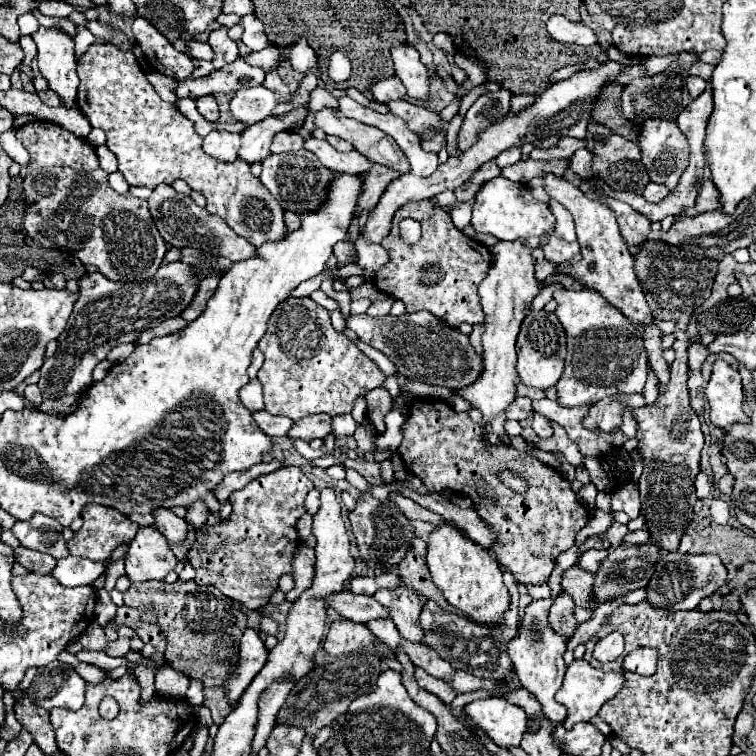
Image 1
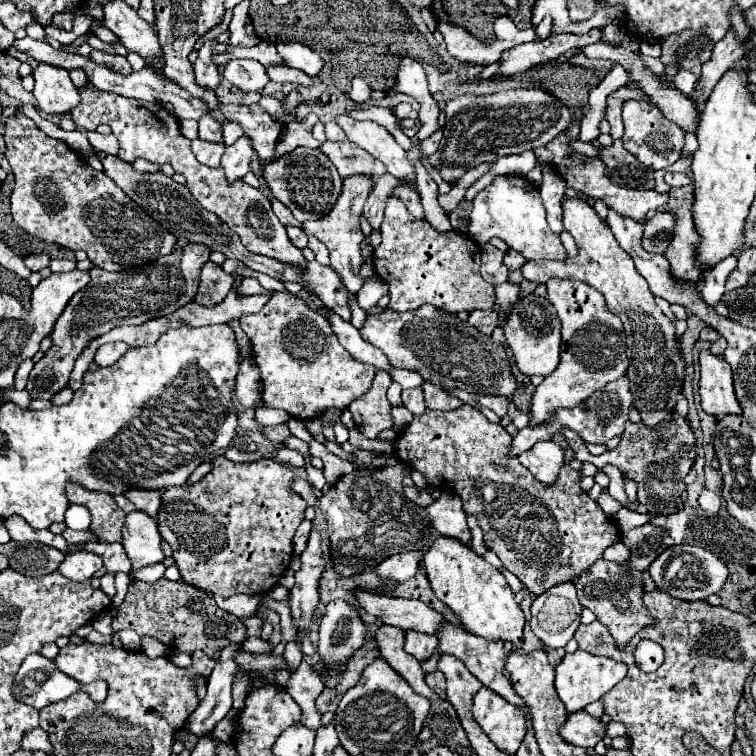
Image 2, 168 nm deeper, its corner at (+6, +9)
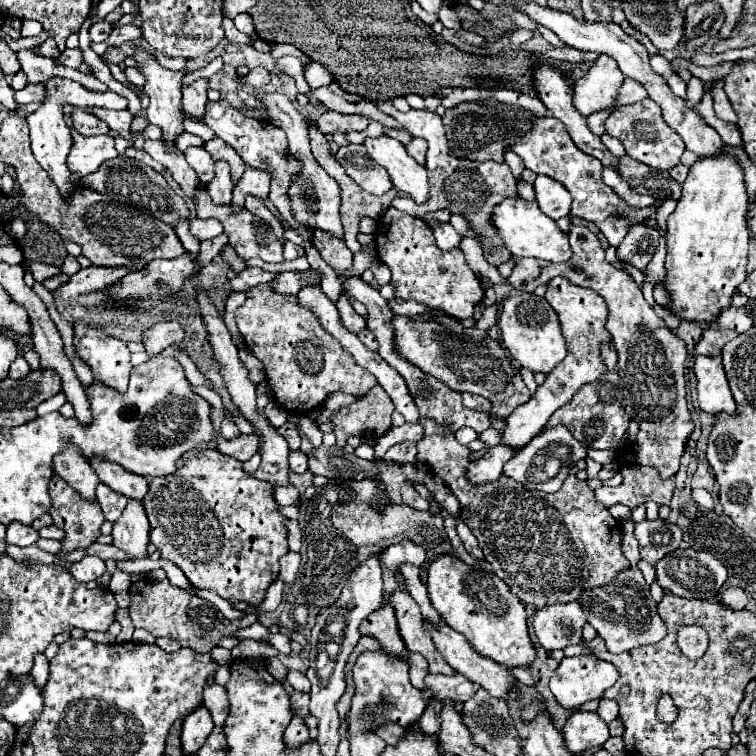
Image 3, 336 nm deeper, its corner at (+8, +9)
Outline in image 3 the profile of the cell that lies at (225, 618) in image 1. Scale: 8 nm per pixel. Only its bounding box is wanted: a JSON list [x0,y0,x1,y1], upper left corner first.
[130,578,256,652]

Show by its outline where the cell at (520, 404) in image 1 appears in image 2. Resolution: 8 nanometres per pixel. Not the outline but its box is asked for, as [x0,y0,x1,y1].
[476,396,510,416]

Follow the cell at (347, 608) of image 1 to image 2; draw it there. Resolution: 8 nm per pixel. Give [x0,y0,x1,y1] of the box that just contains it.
[354,592,444,634]

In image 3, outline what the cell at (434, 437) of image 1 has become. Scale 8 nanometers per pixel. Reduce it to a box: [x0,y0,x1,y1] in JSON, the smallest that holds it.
[416,418,630,608]

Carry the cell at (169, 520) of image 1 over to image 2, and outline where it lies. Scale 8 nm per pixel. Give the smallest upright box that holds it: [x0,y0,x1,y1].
[126,490,162,518]

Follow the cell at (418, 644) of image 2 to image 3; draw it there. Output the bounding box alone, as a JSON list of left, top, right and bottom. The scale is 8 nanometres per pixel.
[408,654,428,690]

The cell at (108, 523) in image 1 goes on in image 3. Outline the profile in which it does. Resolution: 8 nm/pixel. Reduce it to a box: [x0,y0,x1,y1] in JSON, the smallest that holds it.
[52,446,100,498]

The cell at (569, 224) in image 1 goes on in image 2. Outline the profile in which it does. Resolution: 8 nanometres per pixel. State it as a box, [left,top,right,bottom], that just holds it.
[539,166,566,234]

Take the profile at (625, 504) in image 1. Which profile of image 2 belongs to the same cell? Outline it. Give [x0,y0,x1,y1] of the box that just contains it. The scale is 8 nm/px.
[616,506,650,532]

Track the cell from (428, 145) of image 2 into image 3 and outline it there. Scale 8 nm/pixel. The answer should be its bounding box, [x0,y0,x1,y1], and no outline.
[406,138,426,166]

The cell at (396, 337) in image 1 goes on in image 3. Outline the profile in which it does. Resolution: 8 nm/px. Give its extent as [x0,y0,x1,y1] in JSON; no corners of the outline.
[392,316,530,418]

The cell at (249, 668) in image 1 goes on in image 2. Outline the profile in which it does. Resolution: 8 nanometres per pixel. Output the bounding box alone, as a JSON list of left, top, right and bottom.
[186,644,242,736]

